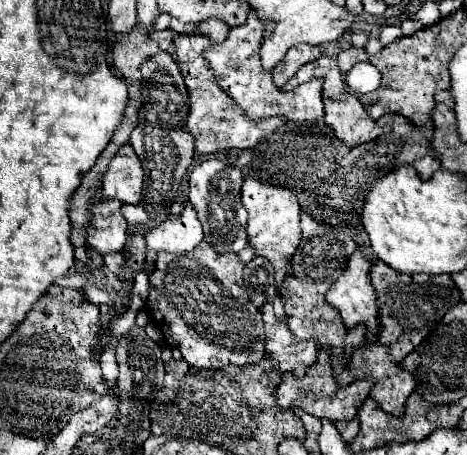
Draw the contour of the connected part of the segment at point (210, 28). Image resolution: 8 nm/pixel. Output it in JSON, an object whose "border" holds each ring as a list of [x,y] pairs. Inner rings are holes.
{"border":[[[206,19],[198,25],[198,33],[206,33],[210,35],[210,39],[216,43],[216,41],[224,41],[226,39],[226,33],[230,31],[230,25],[220,21],[220,19]]]}

